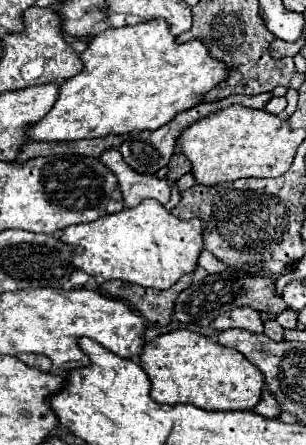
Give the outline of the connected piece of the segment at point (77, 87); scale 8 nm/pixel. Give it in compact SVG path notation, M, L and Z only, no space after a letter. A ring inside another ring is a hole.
M158 18L126 28L108 28L94 36L80 56L84 70L60 86L60 98L54 108L28 132L30 140L84 140L102 138L108 134L128 134L134 130L156 130L168 124L178 112L190 110L200 104L214 86L228 76L228 66L214 60L200 40L178 44L166 20Z

